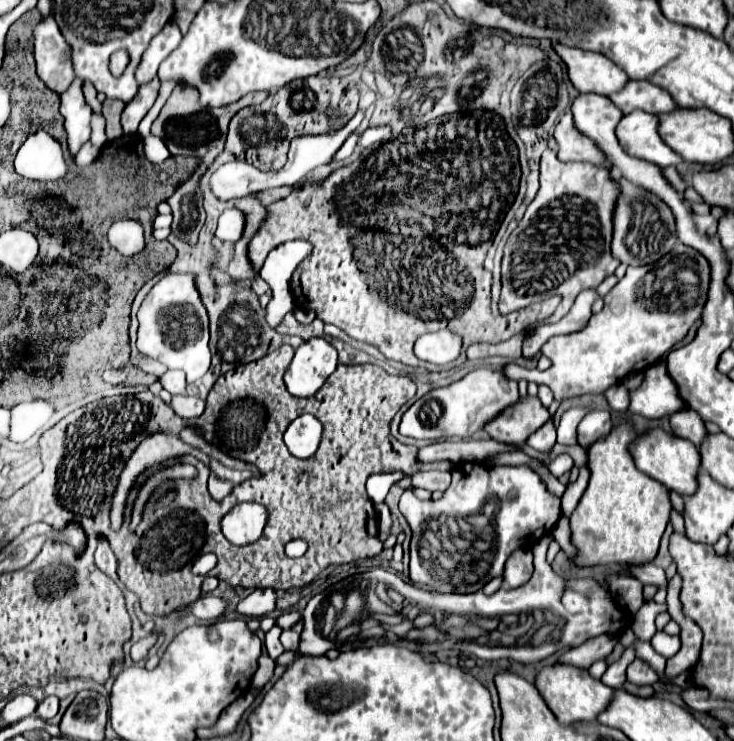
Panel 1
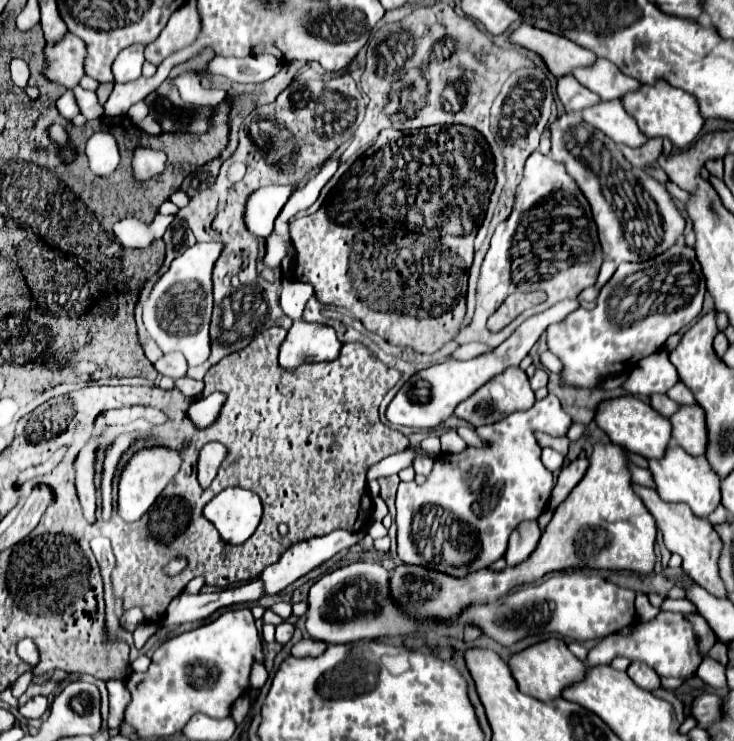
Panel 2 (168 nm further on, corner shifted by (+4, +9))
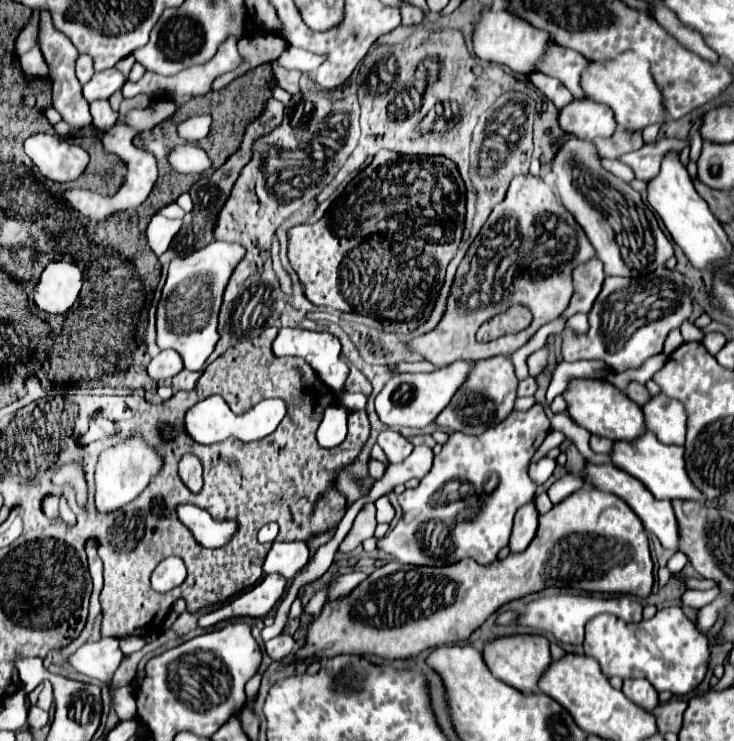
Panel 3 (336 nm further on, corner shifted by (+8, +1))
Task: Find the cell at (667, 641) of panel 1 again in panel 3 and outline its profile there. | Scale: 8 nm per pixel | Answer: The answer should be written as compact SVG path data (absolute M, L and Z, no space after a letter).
M678 606L658 610L654 618L636 624L600 614L588 622L584 652L600 662L608 678L646 678L658 692L668 690L676 696L692 692L704 680L710 660L708 638L696 630L696 624Z

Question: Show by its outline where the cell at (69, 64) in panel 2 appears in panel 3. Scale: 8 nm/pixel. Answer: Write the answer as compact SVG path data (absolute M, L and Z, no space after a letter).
M78 54L76 58L76 78L80 84L86 84L92 78L94 70L92 70L92 58L86 54Z

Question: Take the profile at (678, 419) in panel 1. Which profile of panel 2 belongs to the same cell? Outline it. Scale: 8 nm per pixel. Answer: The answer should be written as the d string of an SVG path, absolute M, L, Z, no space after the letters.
M666 394L664 396L650 396L650 406L666 418L678 410L678 404L674 400L670 400Z

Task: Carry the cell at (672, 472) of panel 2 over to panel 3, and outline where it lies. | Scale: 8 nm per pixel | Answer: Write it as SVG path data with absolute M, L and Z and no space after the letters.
M648 430L640 440L634 442L614 442L614 454L612 454L614 466L622 468L630 476L638 478L658 500L694 500L704 502L706 496L694 486L686 472L684 462L684 448L680 446L666 446L660 444L660 440Z

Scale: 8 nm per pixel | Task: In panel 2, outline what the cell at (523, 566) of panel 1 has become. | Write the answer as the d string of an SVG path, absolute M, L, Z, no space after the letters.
M524 520L520 526L516 526L516 530L510 536L508 550L504 554L508 566L524 562L534 552L538 540L540 540L540 528L536 520Z

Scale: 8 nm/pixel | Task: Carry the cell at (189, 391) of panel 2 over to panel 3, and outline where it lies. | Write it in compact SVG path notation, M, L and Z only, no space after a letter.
M182 370L180 374L174 376L174 380L172 380L172 390L174 390L174 392L180 392L180 390L192 392L194 386L196 386L196 382L198 382L198 378L200 378L200 376L196 376L196 372Z

